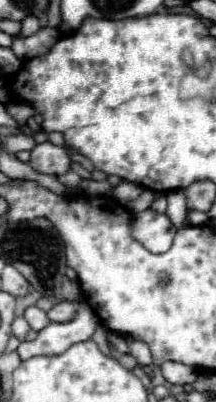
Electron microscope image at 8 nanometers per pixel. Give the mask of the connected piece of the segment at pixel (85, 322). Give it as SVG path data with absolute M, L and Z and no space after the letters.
M78 303L76 321L68 323L50 323L44 327L34 341L22 341L18 355L22 361L36 355L62 355L74 343L88 341L96 327L100 325L98 315L88 307L88 303Z

